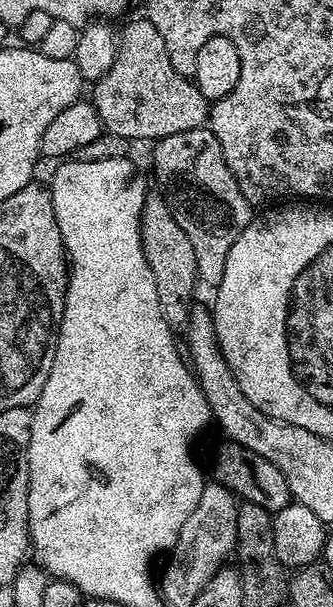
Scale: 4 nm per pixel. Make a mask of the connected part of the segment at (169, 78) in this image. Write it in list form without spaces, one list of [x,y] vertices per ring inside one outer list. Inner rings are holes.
[[[138,16],[135,22],[128,23],[122,32],[120,30],[120,37],[117,39],[117,58],[110,70],[102,78],[93,83],[92,88],[94,88],[94,95],[92,95],[94,107],[97,108],[105,133],[108,134],[115,134],[129,140],[136,140],[136,138],[157,140],[164,136],[172,136],[176,132],[188,132],[189,130],[205,127],[208,122],[208,100],[191,79],[180,76],[180,72],[176,72],[176,68],[172,68],[172,60],[168,60],[168,48],[164,48],[164,36],[160,36],[160,32],[156,32],[156,28],[144,16]]]

